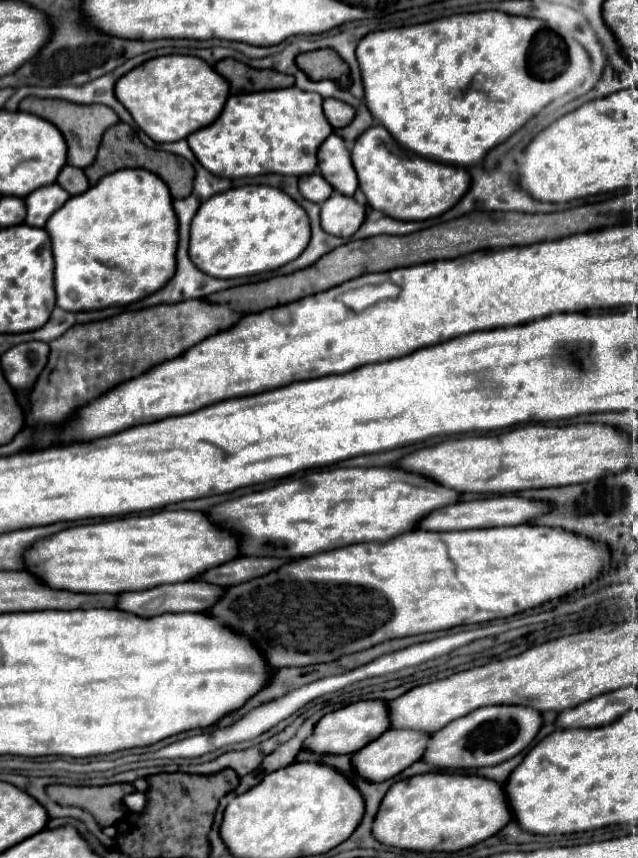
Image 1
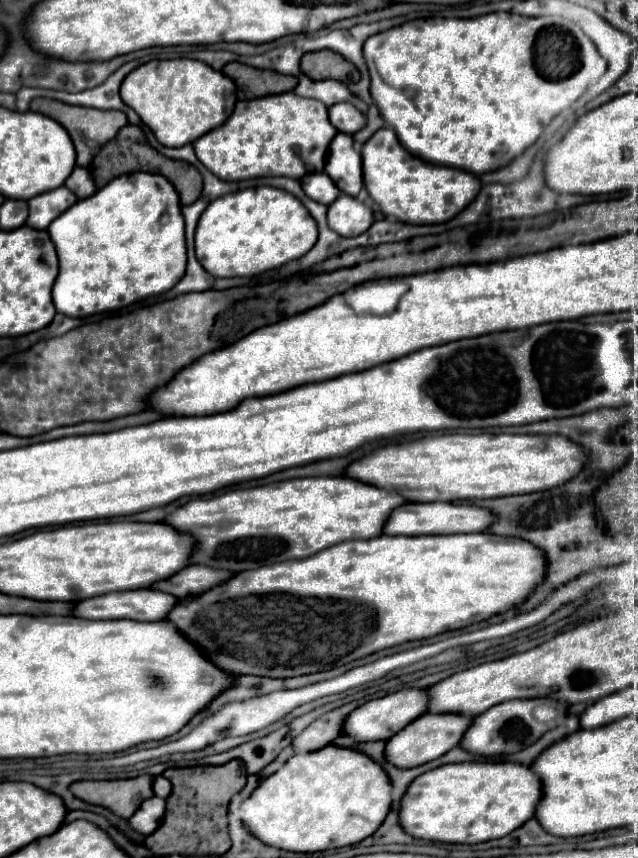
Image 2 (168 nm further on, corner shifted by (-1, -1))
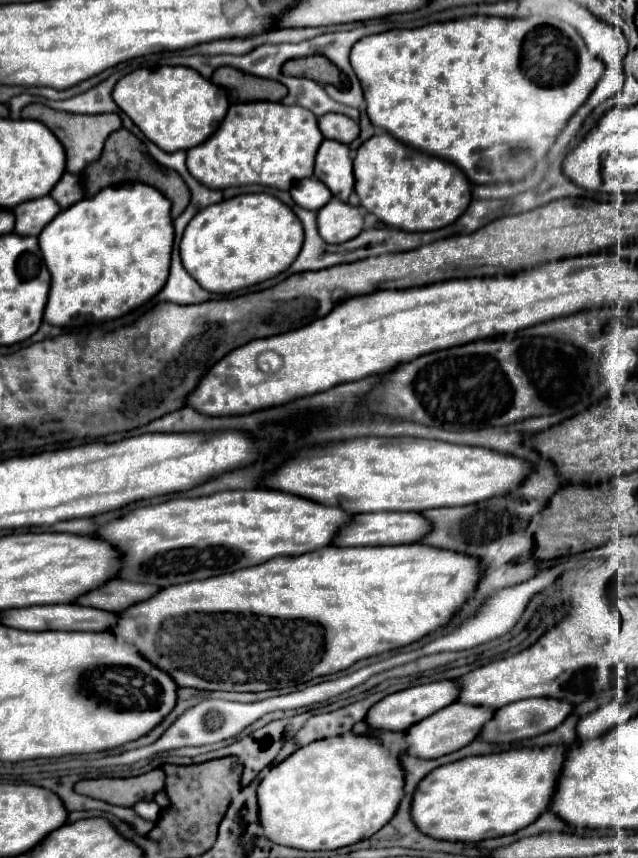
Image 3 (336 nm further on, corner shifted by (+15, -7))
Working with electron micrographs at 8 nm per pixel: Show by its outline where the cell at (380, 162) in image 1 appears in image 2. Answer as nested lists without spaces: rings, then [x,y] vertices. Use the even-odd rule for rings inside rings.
[[[380,128],[362,148],[362,162],[364,162],[364,186],[370,192],[370,198],[382,208],[386,216],[394,216],[400,222],[406,224],[442,224],[452,220],[456,214],[460,214],[480,192],[482,184],[480,178],[474,176],[472,172],[464,172],[460,168],[450,168],[450,166],[440,166],[440,164],[430,164],[418,156],[412,156],[408,152],[396,132],[392,128]]]

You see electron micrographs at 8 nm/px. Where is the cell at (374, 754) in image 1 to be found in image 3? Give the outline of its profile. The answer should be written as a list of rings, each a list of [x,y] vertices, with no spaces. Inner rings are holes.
[[[454,702],[450,706],[444,706],[442,710],[434,712],[432,716],[416,722],[414,726],[410,726],[404,732],[404,740],[406,740],[406,752],[420,758],[420,760],[432,760],[432,758],[440,758],[444,754],[456,752],[460,748],[464,748],[466,744],[470,744],[480,728],[492,718],[492,710],[482,708],[482,706],[468,706],[468,704],[460,704]]]

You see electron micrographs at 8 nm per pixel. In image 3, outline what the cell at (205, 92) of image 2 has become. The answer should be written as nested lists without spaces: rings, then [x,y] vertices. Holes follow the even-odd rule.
[[[162,66],[158,70],[138,68],[122,76],[112,92],[116,106],[154,142],[160,150],[190,150],[204,142],[222,122],[228,110],[226,90],[186,66]]]

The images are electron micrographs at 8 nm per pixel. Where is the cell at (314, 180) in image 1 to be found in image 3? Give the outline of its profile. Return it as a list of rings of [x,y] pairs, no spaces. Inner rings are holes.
[[[304,178],[304,180],[300,180],[290,190],[290,194],[292,194],[292,200],[298,206],[306,208],[306,210],[320,210],[332,198],[330,190],[318,178]]]

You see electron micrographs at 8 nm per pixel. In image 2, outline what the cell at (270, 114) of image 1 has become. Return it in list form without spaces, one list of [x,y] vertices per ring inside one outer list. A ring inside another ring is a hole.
[[[286,92],[238,102],[232,116],[222,126],[198,138],[194,148],[198,160],[214,176],[220,176],[220,180],[240,182],[262,176],[288,176],[300,180],[306,174],[324,170],[326,150],[336,132],[338,130],[328,120],[328,108],[320,100]]]

